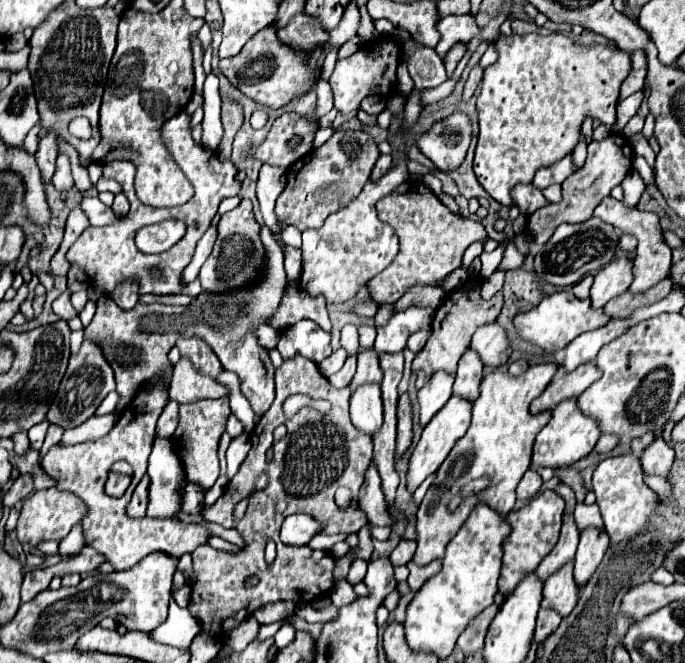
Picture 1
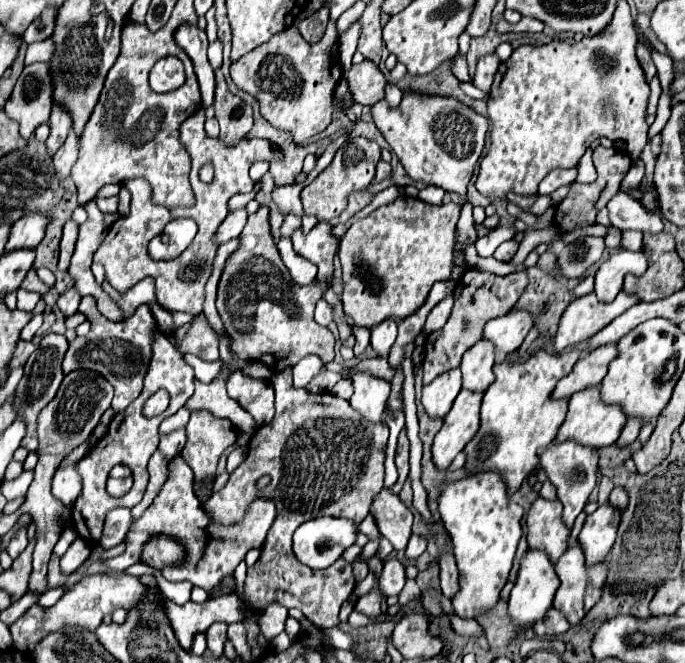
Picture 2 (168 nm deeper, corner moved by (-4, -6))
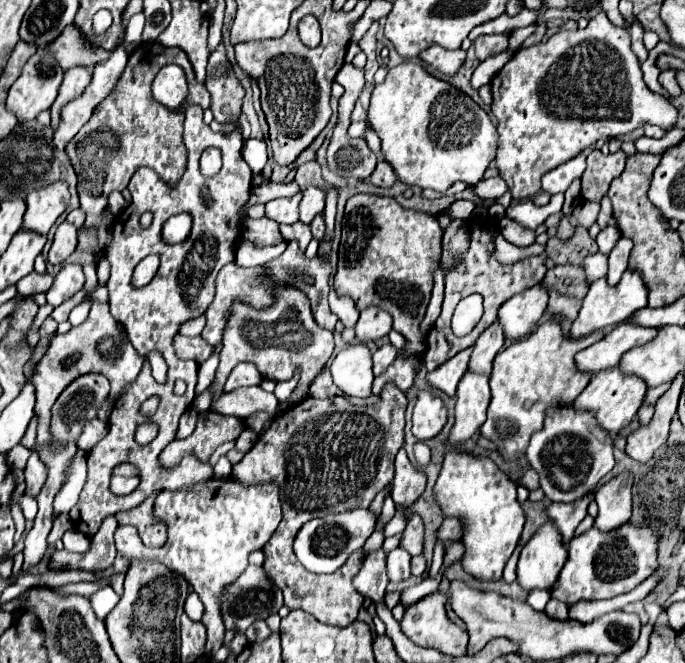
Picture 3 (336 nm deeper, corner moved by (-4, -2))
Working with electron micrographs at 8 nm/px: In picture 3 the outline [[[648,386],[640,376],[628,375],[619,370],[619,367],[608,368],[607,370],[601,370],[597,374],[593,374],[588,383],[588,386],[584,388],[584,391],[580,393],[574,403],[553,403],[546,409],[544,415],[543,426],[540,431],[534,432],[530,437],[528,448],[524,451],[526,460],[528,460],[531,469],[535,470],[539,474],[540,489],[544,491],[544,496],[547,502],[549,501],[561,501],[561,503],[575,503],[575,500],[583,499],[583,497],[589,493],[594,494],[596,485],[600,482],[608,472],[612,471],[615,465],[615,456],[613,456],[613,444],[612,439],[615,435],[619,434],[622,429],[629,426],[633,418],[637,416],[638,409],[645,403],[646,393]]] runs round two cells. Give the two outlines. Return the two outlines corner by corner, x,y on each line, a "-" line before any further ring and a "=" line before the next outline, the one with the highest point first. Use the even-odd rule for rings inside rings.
616,366
593,374
588,386
574,401
574,406
591,411
593,415
596,415
597,423
604,430
608,430
610,435
615,436
629,426
633,418
637,416
638,409
645,403
647,391
648,386
643,379
640,379
640,376
628,375
=
553,403
546,409
543,426
530,437
528,448
524,451
531,469
539,474
540,489
544,491
547,502
575,503
589,493
594,494
596,485
615,465
613,456
613,435
597,423
596,415
586,409
575,408
574,403

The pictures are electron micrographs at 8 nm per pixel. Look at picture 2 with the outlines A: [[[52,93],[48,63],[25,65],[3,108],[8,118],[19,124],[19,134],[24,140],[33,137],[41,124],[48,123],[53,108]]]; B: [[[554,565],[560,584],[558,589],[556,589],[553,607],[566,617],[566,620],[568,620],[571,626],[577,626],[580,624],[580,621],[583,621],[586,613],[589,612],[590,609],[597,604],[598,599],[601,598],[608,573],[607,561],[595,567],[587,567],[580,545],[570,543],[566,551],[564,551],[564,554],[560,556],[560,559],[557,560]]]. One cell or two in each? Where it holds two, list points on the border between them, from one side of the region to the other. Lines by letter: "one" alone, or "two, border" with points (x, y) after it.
A: one
B: one

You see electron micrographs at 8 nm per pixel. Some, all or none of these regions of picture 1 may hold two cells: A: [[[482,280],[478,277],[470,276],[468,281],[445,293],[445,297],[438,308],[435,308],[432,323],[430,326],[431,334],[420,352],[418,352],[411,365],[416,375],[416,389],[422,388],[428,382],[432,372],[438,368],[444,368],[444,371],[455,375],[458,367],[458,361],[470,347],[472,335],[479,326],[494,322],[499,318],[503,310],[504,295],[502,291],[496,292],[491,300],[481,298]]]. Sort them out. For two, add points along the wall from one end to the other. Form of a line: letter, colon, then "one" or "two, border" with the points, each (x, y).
A: one

